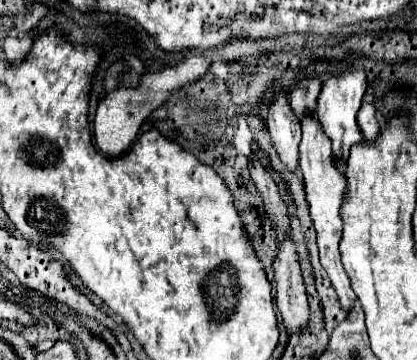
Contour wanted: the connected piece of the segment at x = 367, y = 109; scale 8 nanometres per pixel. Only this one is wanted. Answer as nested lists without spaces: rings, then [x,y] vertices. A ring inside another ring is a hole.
[[[369,100],[363,102],[361,112],[357,114],[357,122],[361,124],[361,132],[365,132],[365,138],[367,138],[367,142],[371,142],[371,144],[375,144],[377,136],[381,134],[381,124],[379,124],[379,120],[377,120],[377,114],[379,114],[379,112],[377,112],[375,104],[369,102]]]

